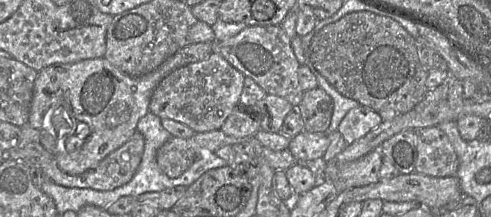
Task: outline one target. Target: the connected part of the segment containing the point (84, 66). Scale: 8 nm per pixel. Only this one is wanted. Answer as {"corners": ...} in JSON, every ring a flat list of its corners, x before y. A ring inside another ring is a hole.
{"corners":[[212,42,191,44,178,50,152,72,142,76,126,74,104,57,48,66,40,70,35,79,27,122,33,128,54,138,55,158,62,171,69,175,82,174,95,168,100,161,131,138,137,130,138,121,149,112,153,92,166,76,190,63,203,61,212,53],[79,122,89,126,90,135,83,139,79,149,68,152,66,139,77,131,75,128]]}

